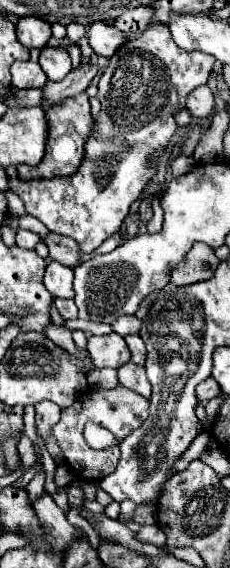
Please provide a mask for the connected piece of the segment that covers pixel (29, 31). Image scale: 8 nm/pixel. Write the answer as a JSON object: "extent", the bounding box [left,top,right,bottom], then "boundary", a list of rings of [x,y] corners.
{"extent":[16,16,52,48],"boundary":[[[36,16],[20,18],[20,22],[16,24],[16,34],[26,48],[44,48],[52,36],[50,24]]]}

